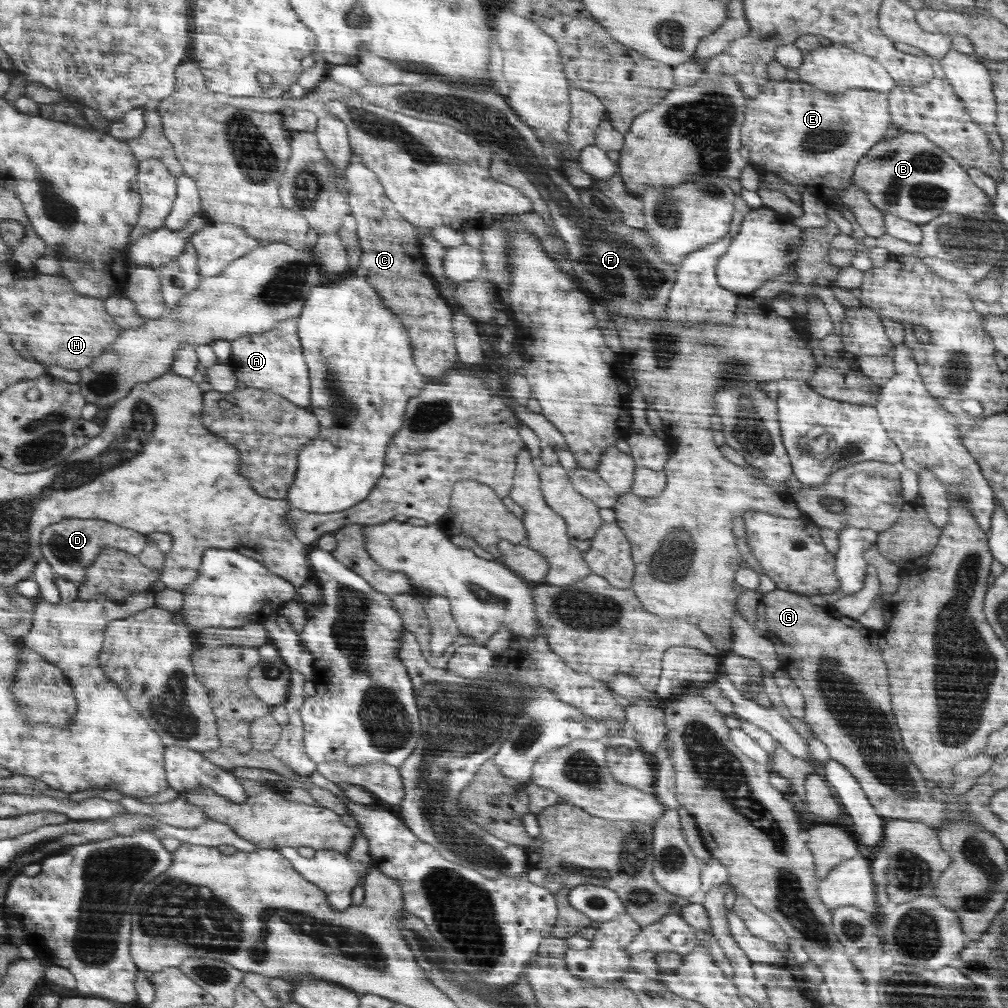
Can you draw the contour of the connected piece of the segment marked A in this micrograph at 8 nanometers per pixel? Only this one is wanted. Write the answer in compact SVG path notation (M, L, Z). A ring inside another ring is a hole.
M287 318L267 332L246 334L232 344L233 359L230 364L241 386L265 389L285 397L301 408L310 409L309 370L297 332L297 318Z

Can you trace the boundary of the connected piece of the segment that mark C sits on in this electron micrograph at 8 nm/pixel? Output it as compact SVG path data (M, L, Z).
M352 152L352 163L348 166L348 171L345 172L345 180L348 182L347 192L350 198L351 215L357 224L357 235L360 239L362 249L362 262L359 271L365 274L369 283L373 285L380 296L385 301L385 305L392 312L396 312L402 324L406 324L406 328L410 330L410 340L414 346L414 361L417 368L420 370L424 378L442 377L440 372L454 369L456 360L456 348L454 348L454 332L452 326L452 310L450 306L442 300L434 276L430 274L429 264L426 264L426 257L422 252L422 241L418 238L419 228L415 227L411 222L406 222L406 219L397 210L394 210L393 202L390 202L389 197L382 190L381 181L375 172L372 172L364 161L356 153Z

